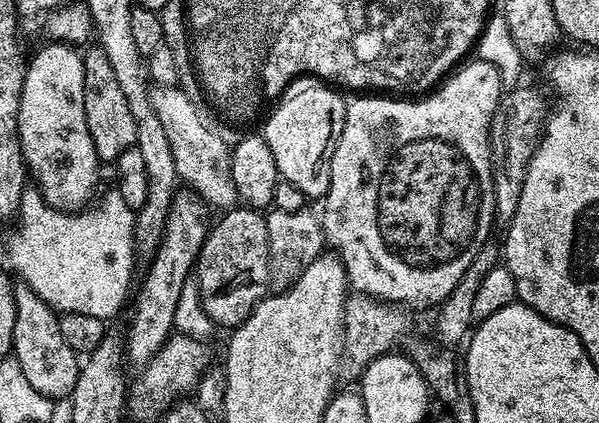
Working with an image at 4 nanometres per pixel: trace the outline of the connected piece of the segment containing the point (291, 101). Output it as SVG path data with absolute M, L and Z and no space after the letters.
M311 74L293 79L291 83L280 105L278 100L271 109L273 112L267 113L268 121L262 135L266 146L270 146L270 154L274 154L274 166L280 171L280 180L298 186L305 198L323 198L330 190L330 170L336 143L342 134L346 100L336 93L339 91L335 87Z

